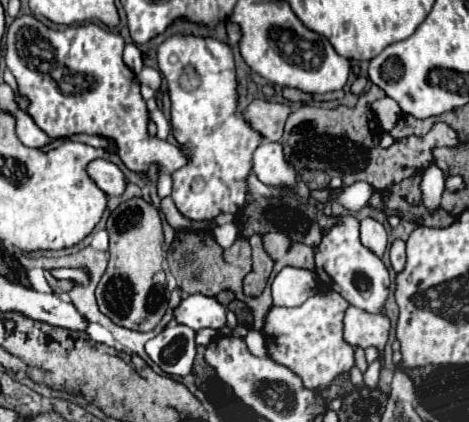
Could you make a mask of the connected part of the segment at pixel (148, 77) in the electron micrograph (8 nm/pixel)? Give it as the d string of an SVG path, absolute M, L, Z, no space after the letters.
M143 68L143 72L139 74L139 80L143 82L143 84L147 84L147 86L151 86L153 90L157 90L159 86L161 86L161 74L159 74L159 70L155 70L155 68Z

